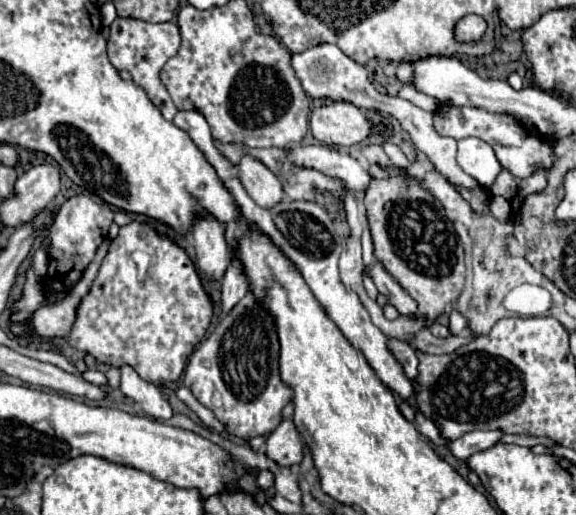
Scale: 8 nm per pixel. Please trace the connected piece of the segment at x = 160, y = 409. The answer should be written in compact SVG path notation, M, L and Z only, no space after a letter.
M120 366L120 372L122 372L122 380L120 380L120 390L132 398L134 402L138 402L144 412L150 416L150 418L156 418L156 420L170 420L172 418L172 408L170 404L162 398L158 386L154 384L148 384L146 380L142 380L134 370L132 366Z

